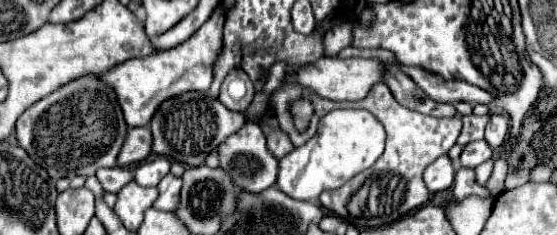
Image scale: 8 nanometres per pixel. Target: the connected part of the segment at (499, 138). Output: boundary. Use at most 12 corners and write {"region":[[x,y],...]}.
{"region":[[491,116],[485,130],[487,144],[495,150],[505,142],[509,120]]}

